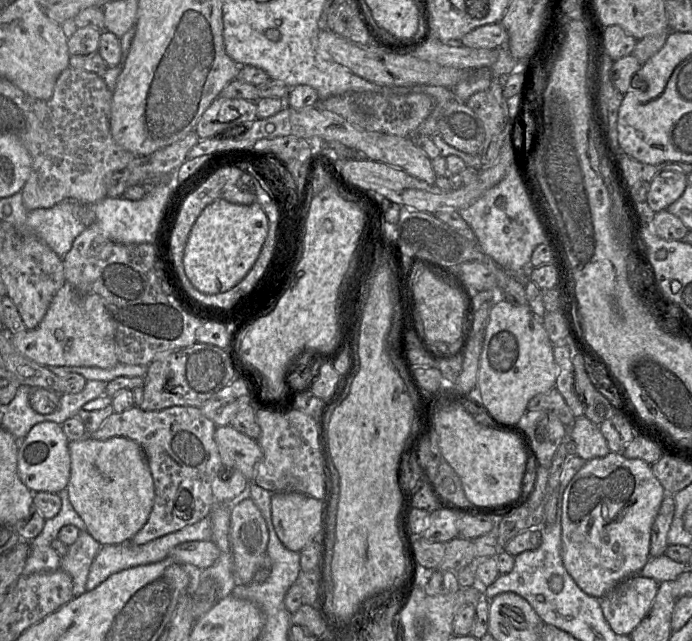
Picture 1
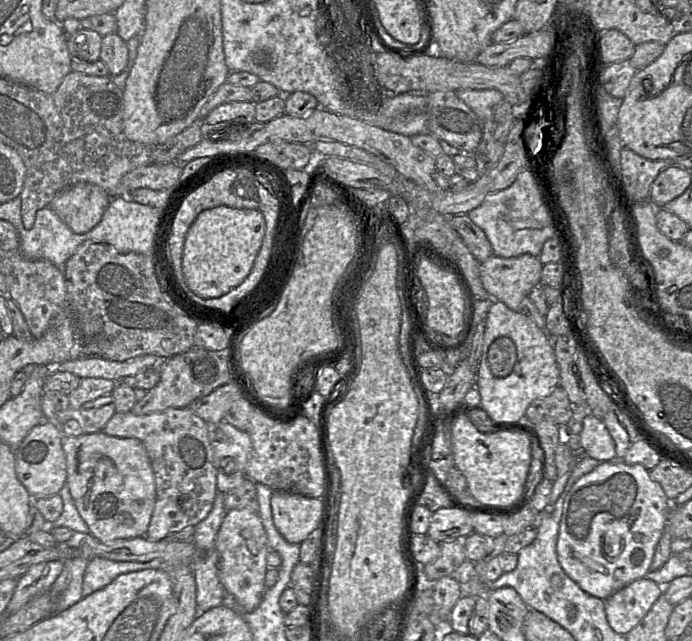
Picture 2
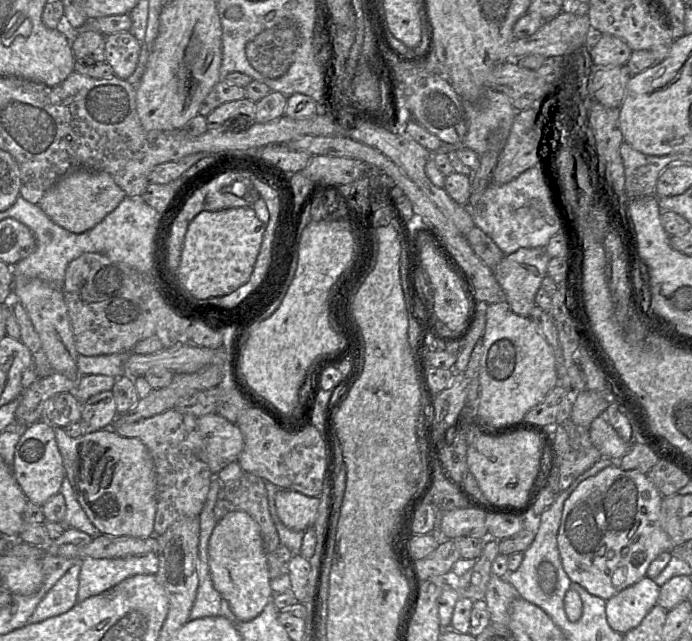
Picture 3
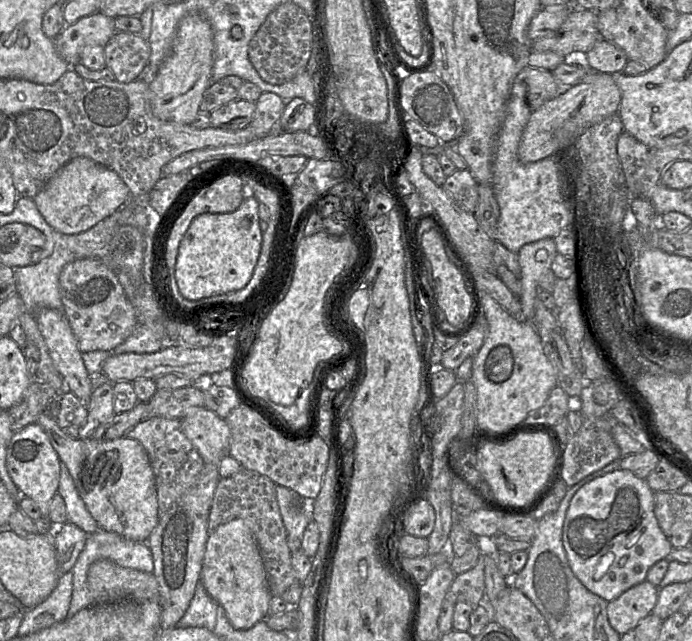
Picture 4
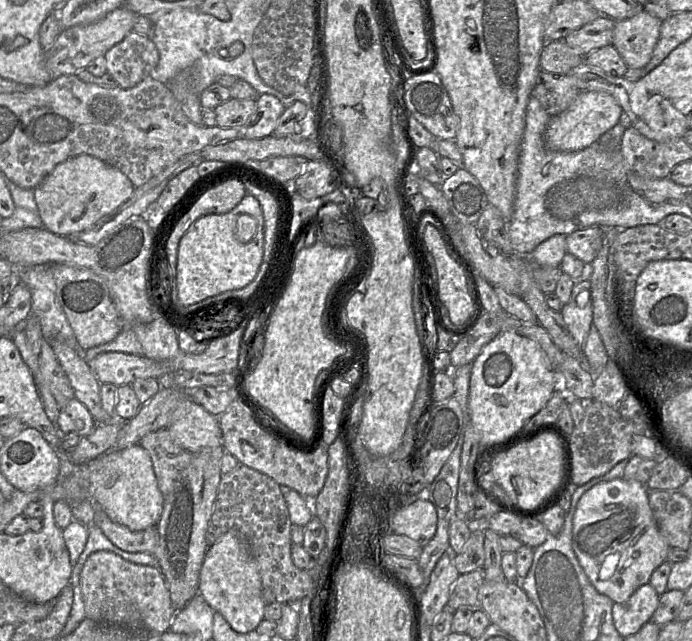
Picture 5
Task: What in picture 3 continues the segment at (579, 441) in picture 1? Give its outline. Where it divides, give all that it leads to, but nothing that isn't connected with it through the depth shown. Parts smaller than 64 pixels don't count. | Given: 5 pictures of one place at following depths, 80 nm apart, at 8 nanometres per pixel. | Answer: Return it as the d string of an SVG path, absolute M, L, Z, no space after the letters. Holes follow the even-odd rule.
M598 416L592 421L589 426L589 435L592 444L603 458L619 460L632 445L622 440L604 416Z

